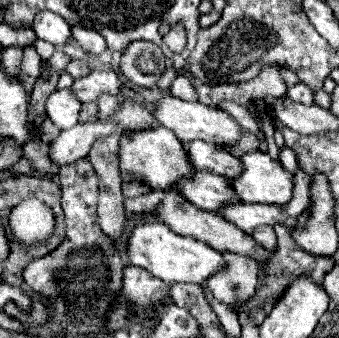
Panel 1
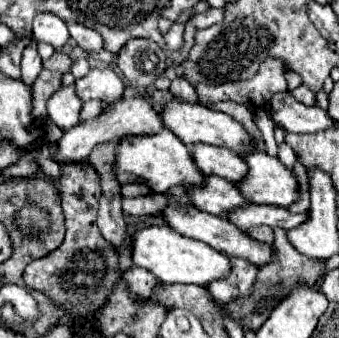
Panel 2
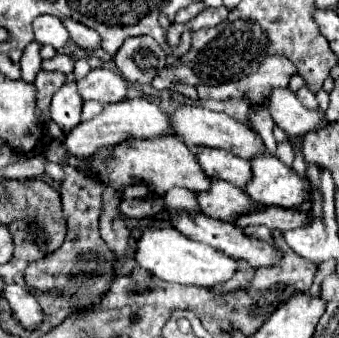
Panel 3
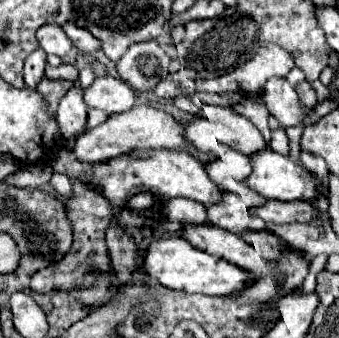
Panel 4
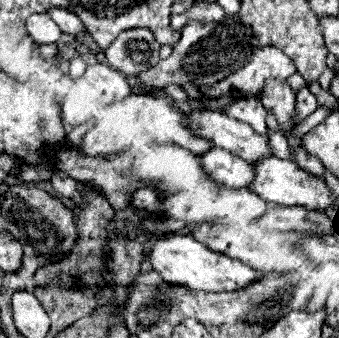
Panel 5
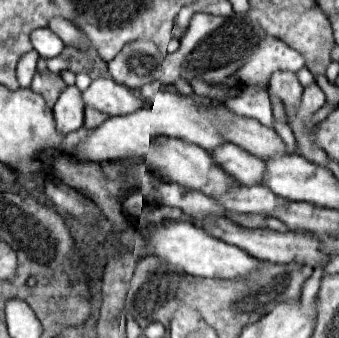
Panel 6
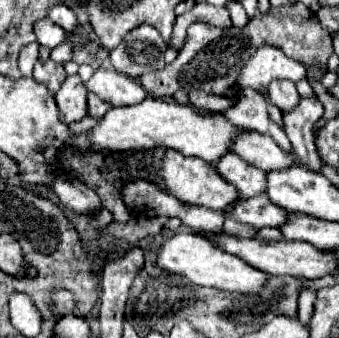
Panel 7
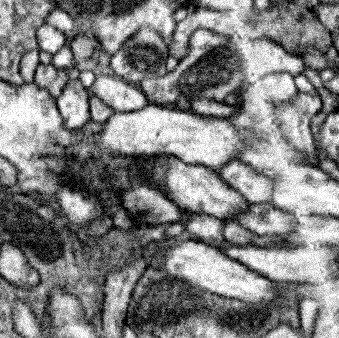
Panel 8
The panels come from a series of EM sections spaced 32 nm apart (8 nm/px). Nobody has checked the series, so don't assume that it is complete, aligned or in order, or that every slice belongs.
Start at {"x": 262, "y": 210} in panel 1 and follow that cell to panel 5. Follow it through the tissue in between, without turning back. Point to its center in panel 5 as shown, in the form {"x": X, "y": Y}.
{"x": 284, "y": 219}

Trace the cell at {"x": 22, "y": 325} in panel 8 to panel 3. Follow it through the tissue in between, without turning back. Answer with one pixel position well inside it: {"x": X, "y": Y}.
{"x": 23, "y": 304}

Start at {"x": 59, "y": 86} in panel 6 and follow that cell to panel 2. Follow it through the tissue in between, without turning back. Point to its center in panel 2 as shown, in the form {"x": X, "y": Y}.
{"x": 49, "y": 81}

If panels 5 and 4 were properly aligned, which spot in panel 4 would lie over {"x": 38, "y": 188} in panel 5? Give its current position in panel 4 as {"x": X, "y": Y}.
{"x": 37, "y": 192}

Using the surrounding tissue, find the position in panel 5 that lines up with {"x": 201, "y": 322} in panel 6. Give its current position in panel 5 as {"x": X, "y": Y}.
{"x": 204, "y": 336}

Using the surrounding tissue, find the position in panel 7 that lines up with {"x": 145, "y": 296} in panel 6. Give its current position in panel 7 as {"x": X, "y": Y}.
{"x": 143, "y": 306}

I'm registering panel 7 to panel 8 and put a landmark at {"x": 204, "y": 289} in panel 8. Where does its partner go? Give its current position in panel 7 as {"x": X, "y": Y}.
{"x": 203, "y": 283}

